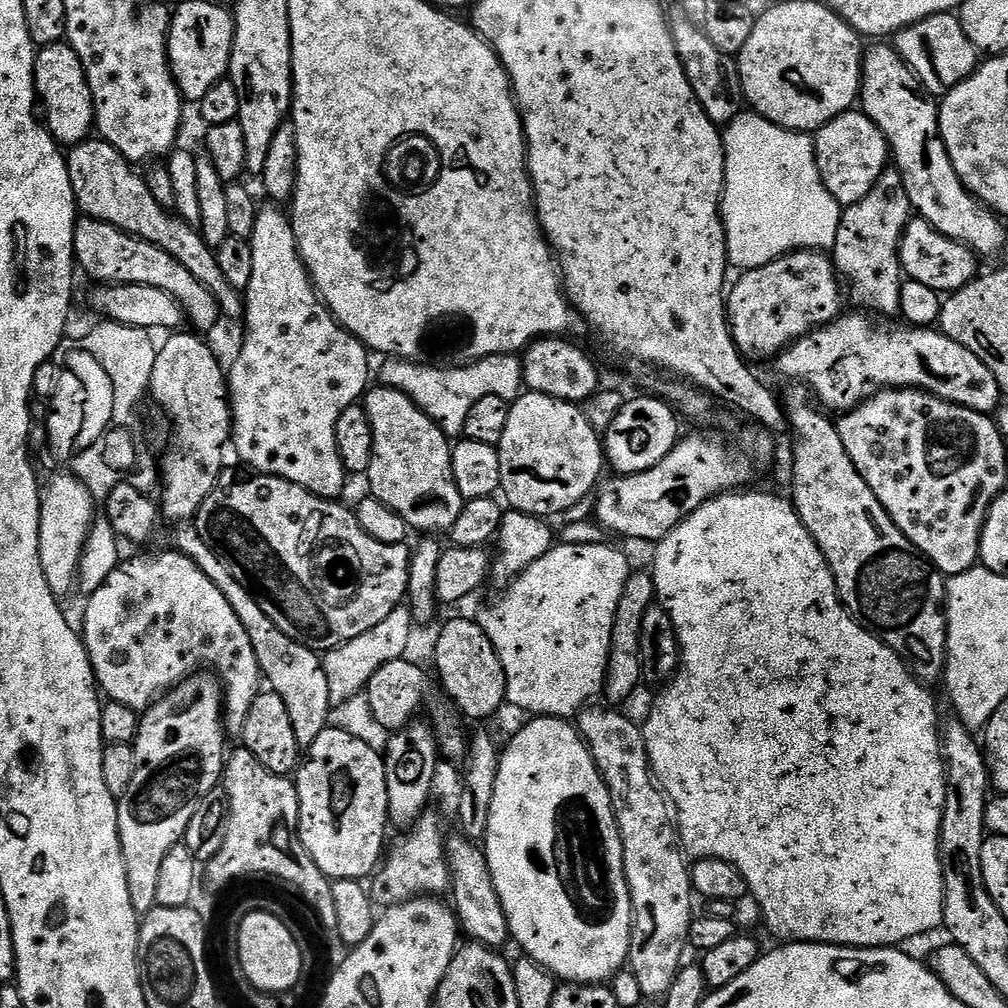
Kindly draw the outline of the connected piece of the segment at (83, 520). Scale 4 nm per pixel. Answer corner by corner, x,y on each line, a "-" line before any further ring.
63,475
54,477
43,489
39,522
39,557
48,575
50,590
57,598
64,598
71,588
77,587
84,543
94,523
94,501
87,486
77,476

